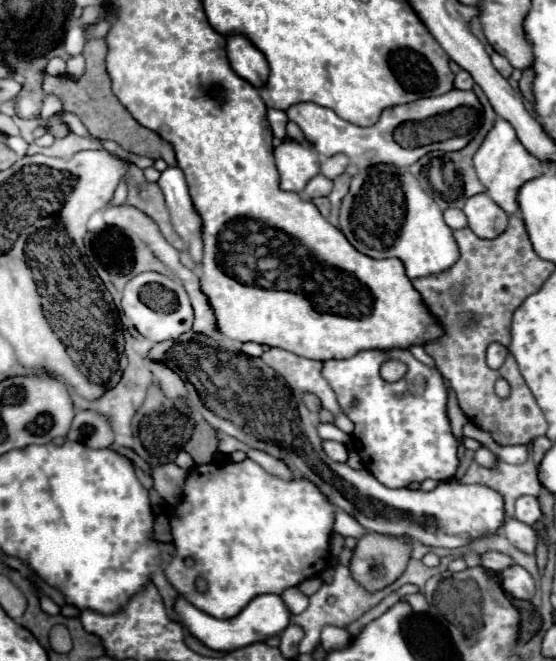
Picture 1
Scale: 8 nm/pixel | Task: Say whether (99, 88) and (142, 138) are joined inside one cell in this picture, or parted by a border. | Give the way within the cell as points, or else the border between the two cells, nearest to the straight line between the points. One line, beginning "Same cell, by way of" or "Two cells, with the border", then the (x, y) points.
Same cell, by way of (113, 119)

